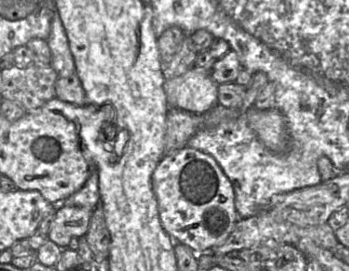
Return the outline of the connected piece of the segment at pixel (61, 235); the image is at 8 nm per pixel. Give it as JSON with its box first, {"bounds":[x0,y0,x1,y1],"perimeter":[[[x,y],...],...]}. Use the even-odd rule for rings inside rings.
{"bounds":[48,206,94,249],"perimeter":[[[63,206],[56,212],[56,218],[48,239],[61,249],[67,248],[73,237],[86,235],[94,209],[76,206]]]}

